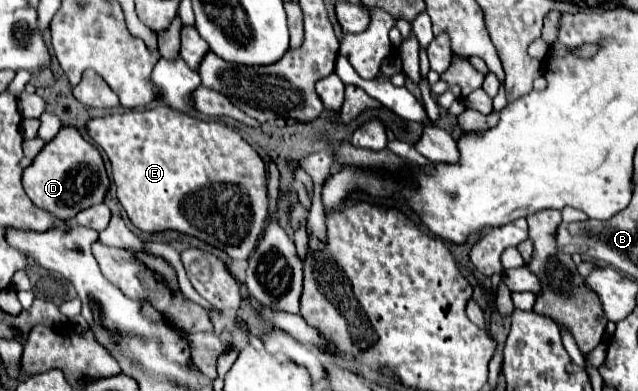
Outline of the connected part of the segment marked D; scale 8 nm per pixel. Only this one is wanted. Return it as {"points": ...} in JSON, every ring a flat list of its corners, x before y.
{"points":[[62,128,58,136,48,142,34,162,24,170,22,186,38,208,50,212,58,220,72,220,80,210,104,200,110,180,98,150,86,142,76,128]]}

